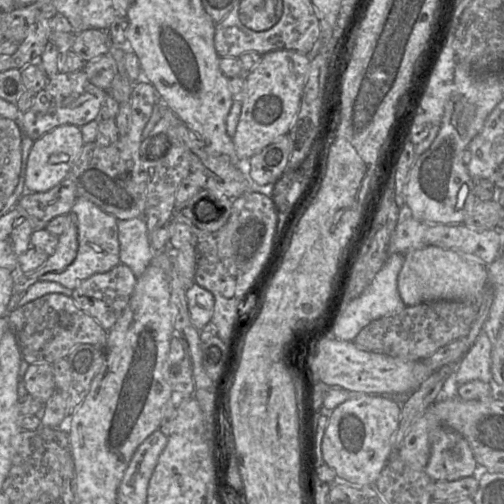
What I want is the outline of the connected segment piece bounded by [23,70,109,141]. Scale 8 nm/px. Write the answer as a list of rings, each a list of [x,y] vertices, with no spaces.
[[[84,70],[69,73],[59,72],[50,78],[46,87],[37,93],[30,109],[24,112],[24,133],[35,141],[61,125],[70,124],[81,128],[97,118],[108,95],[109,90],[104,90],[91,83]]]

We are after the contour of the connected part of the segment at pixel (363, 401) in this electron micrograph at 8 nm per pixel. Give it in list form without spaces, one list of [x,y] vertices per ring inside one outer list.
[[[366,395],[349,399],[332,411],[322,440],[322,455],[338,477],[356,486],[374,485],[391,459],[394,437],[401,418],[401,403],[395,397]]]

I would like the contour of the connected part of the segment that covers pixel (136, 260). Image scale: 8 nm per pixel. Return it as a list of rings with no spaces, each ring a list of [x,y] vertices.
[[[143,217],[118,220],[119,258],[139,278],[151,264],[154,252],[148,240],[147,223]]]

